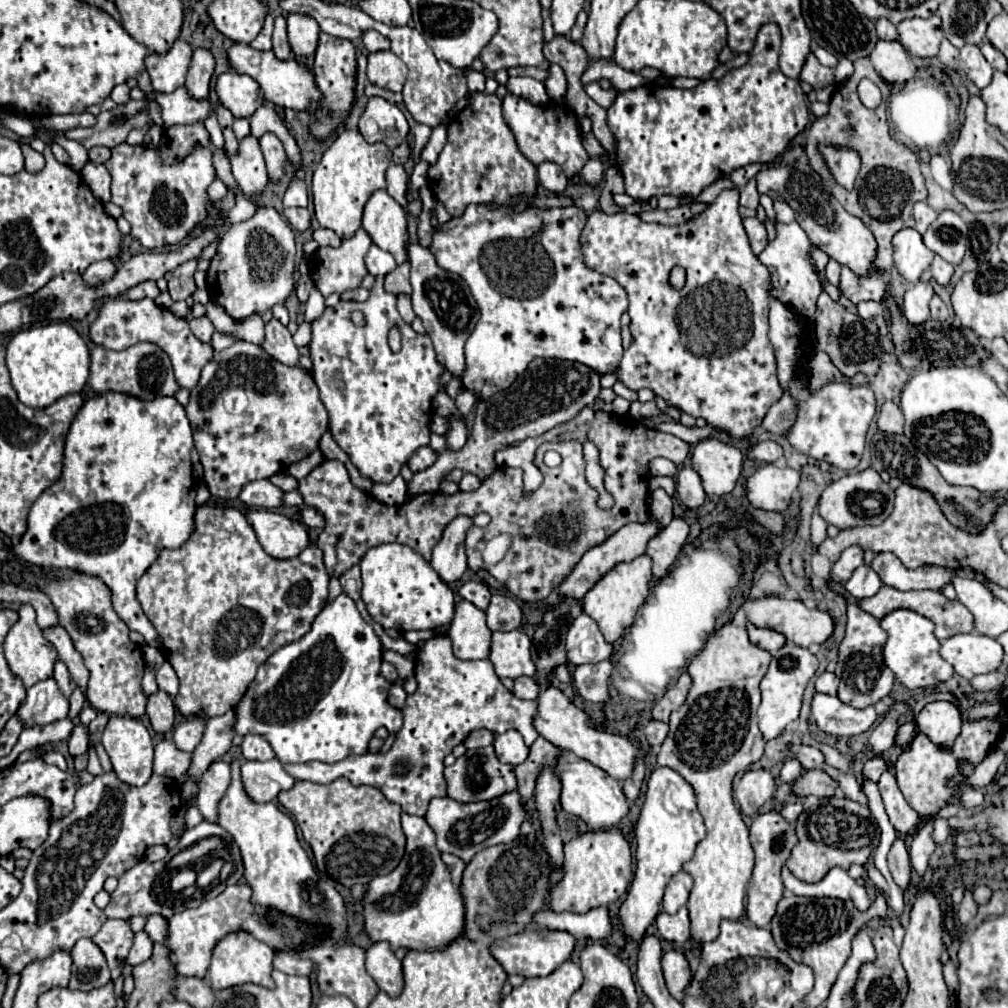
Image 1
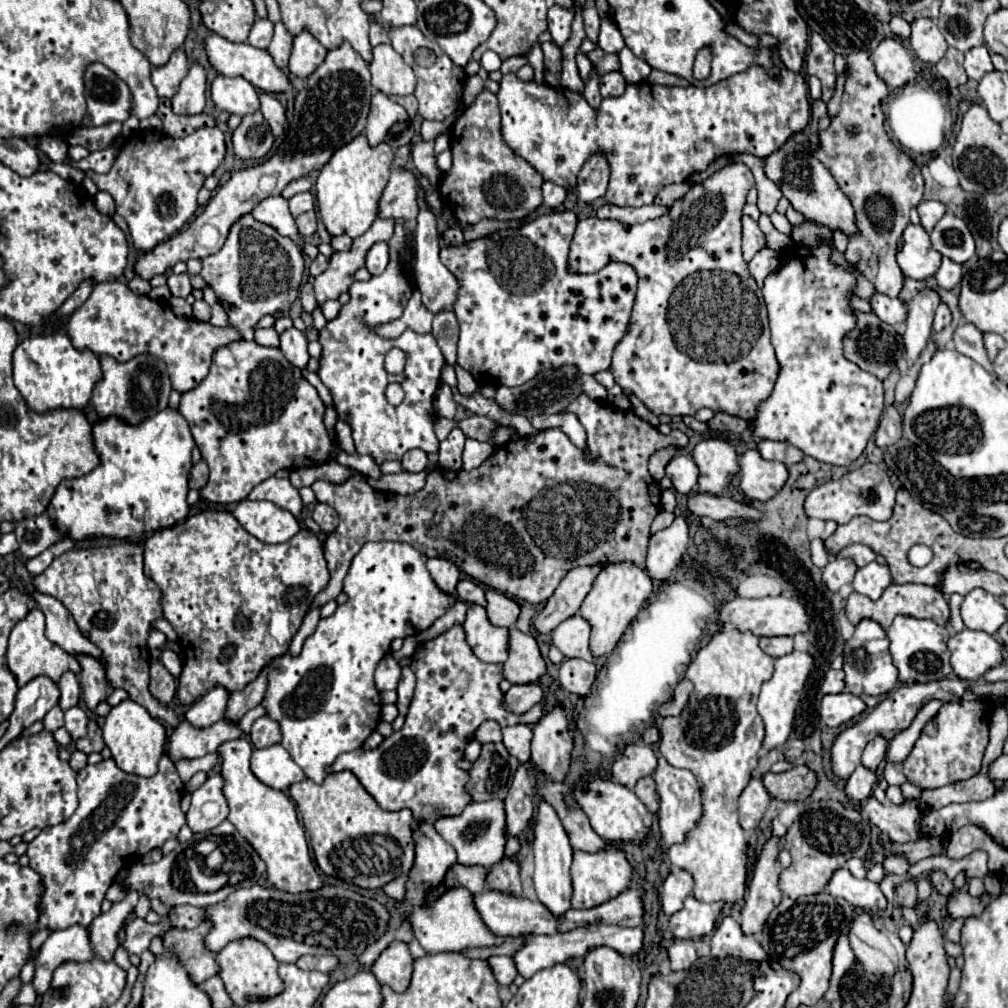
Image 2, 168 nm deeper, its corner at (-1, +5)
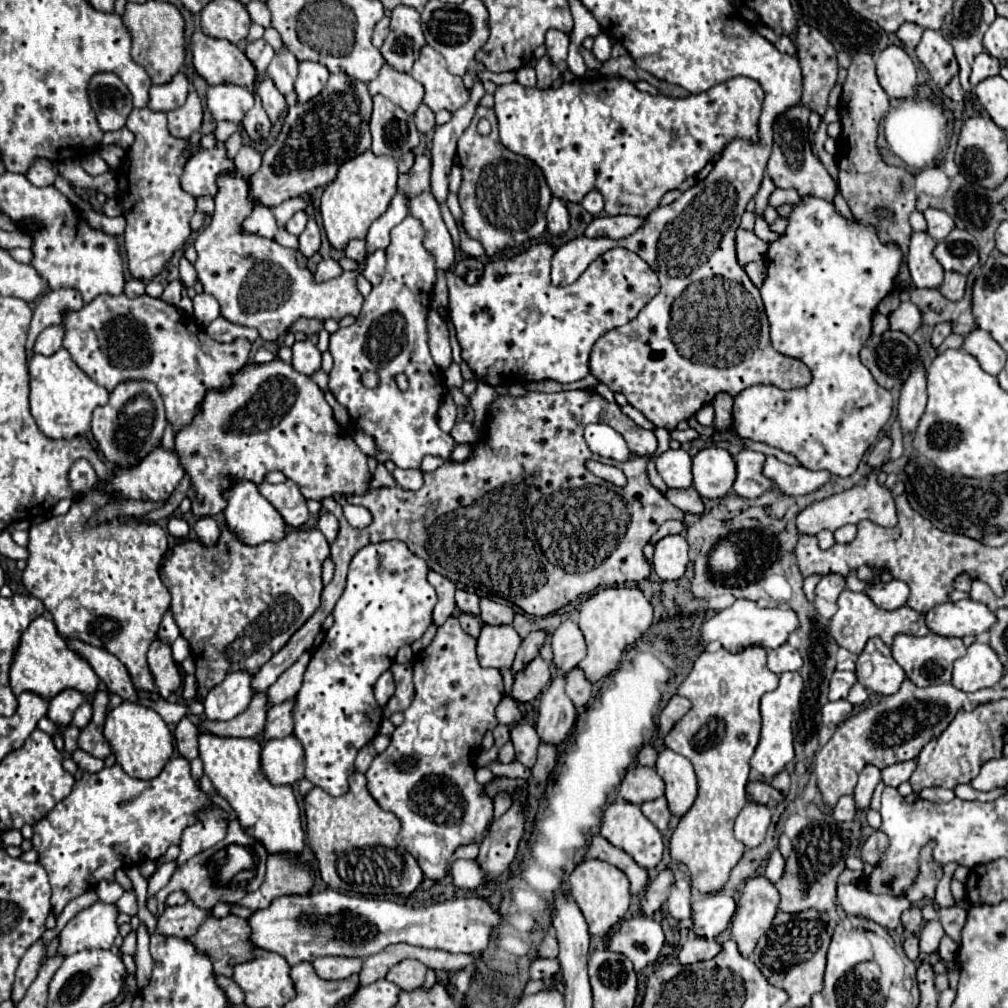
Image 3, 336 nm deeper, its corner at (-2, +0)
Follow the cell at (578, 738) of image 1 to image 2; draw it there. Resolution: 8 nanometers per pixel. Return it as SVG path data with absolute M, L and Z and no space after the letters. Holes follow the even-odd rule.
M629 743L611 765L611 779L633 789L639 777L651 775L657 765L657 755L649 745Z

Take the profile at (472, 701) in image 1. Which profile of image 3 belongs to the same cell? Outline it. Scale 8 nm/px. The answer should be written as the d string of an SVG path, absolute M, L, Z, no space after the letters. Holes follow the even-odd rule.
M450 616L438 628L432 644L414 660L414 688L416 696L408 710L404 710L402 726L394 730L392 742L384 754L374 758L366 778L372 798L384 810L394 812L400 820L400 832L396 836L398 846L418 860L426 878L440 882L448 872L448 860L454 850L470 842L482 842L484 832L492 822L492 798L486 796L486 786L476 782L474 760L480 752L484 732L498 724L494 708L502 700L504 686L498 670L480 668L476 658L476 640L460 628L454 616Z

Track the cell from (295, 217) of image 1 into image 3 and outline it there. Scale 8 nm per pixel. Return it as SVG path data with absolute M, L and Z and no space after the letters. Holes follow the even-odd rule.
M312 218L306 224L306 230L300 234L300 248L298 248L306 258L314 256L320 250L320 230L316 226L316 220Z

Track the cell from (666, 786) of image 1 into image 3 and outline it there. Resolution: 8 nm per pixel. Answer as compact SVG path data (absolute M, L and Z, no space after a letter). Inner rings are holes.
M664 748L658 754L656 772L662 776L666 784L666 800L670 812L674 816L684 816L694 804L698 794L692 764L684 756Z

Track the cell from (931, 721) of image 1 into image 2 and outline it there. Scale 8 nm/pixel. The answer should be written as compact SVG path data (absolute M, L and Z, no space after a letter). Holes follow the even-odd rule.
M949 701L937 715L927 721L909 757L901 763L901 771L919 789L937 789L953 781L973 777L983 759L983 751L989 741L989 713L993 703L989 701Z

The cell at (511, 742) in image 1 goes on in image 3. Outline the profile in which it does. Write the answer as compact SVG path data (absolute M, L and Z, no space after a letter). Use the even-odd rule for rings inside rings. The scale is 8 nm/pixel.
M520 722L516 724L516 728L512 730L512 742L514 742L514 748L516 748L516 758L532 768L536 764L536 750L538 750L538 744L540 744L540 738L536 734L536 728L528 722Z

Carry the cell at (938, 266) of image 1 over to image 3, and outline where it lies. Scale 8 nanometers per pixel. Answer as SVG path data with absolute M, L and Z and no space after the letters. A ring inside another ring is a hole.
M946 272L944 274L944 282L940 286L940 292L948 300L962 300L962 296L966 292L966 276L964 274L956 274L956 272Z

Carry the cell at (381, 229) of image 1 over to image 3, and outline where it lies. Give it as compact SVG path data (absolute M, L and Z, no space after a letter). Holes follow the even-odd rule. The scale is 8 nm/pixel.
M418 154L412 170L408 174L398 176L398 188L404 190L408 196L420 194L420 190L428 190L430 188L430 170L432 170L430 154Z

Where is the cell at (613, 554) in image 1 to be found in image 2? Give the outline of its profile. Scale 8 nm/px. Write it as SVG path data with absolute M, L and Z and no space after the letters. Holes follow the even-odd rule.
M595 563L589 567L575 567L571 569L565 579L559 583L543 611L533 621L533 627L539 633L553 631L563 619L575 615L585 599L585 595L591 591L593 581L601 573L605 563Z

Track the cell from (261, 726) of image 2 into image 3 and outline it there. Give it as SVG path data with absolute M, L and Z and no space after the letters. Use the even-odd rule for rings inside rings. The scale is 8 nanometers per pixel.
M294 698L276 704L268 710L268 722L264 728L264 738L284 738L294 732L294 722L292 722L292 710L294 710Z

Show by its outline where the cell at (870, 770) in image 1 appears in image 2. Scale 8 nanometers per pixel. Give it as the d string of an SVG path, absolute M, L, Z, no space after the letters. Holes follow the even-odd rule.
M859 765L845 785L847 797L853 801L865 801L871 795L875 783L877 783L877 773L867 769L865 765Z

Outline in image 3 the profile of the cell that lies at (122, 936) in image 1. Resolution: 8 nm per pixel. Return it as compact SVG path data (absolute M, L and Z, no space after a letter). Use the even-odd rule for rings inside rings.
M186 902L182 906L168 906L164 914L158 918L156 932L178 936L178 938L190 938L198 932L198 928L204 924L206 918L212 916L212 910L198 908L194 902Z

